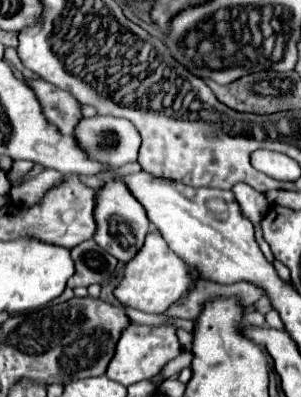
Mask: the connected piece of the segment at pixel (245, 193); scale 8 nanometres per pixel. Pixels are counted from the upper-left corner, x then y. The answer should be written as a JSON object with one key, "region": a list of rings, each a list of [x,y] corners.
{"region":[[[238,183],[232,187],[232,193],[234,197],[238,199],[238,203],[242,210],[242,213],[249,218],[255,229],[255,240],[259,244],[259,247],[270,263],[274,261],[274,255],[269,245],[264,241],[263,234],[260,226],[260,222],[263,218],[266,209],[268,209],[268,203],[266,203],[266,197],[258,191],[254,191],[250,185],[246,183]]]}

